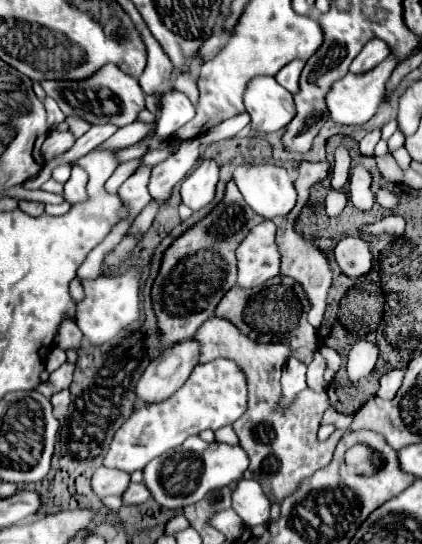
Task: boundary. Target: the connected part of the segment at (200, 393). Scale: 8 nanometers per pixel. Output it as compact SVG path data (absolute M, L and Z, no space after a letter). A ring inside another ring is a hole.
M219 358L209 364L197 366L187 382L165 402L161 404L139 404L125 424L115 432L109 452L105 454L103 466L117 468L127 474L143 470L145 464L169 448L177 448L185 442L187 436L199 434L207 428L219 430L227 424L233 424L247 408L247 384L245 374L231 364L231 360Z

